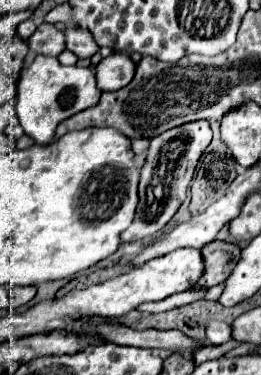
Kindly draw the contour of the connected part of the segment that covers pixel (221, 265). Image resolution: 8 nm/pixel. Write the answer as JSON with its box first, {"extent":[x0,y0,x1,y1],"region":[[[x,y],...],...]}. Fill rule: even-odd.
{"extent":[192,242,240,290],"region":[[[210,242],[200,250],[200,254],[204,258],[204,272],[202,278],[192,284],[192,290],[206,290],[222,284],[224,278],[228,278],[228,270],[232,268],[232,262],[236,262],[236,254],[240,254],[240,248],[226,242]]]}

